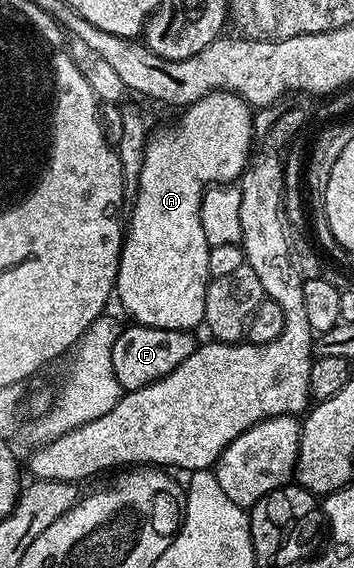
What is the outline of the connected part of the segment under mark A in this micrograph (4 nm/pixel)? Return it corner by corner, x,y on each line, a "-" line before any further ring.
210,92
204,98
200,98
189,108
181,113
178,120
178,128
170,132
158,132
146,141
146,153
144,154
144,166
140,166
140,182
138,183
138,195
133,197
134,209
128,212
128,227
124,232
122,241
122,257
118,260
118,283
116,285
116,300
122,303
122,308
131,317
135,324
152,326
153,328
167,328
168,330
180,330
188,332
198,330
204,324
204,294
206,287
212,279
208,270
208,254
211,246
204,234
204,226
201,225
201,202
204,186
229,185
241,177
242,171
246,169
247,163
252,155
250,142
254,136
254,122
252,119
251,105
235,96
232,92

